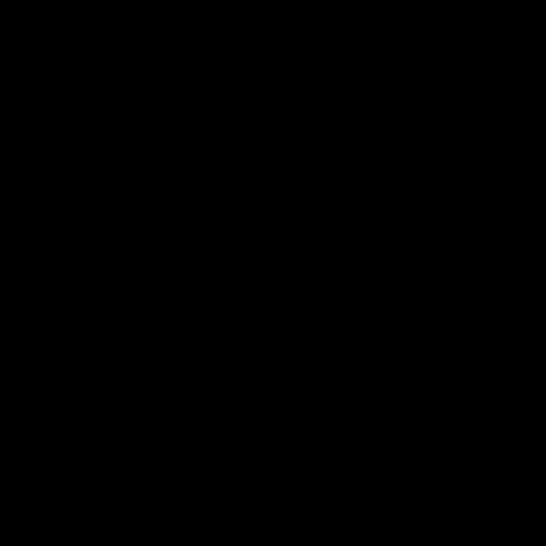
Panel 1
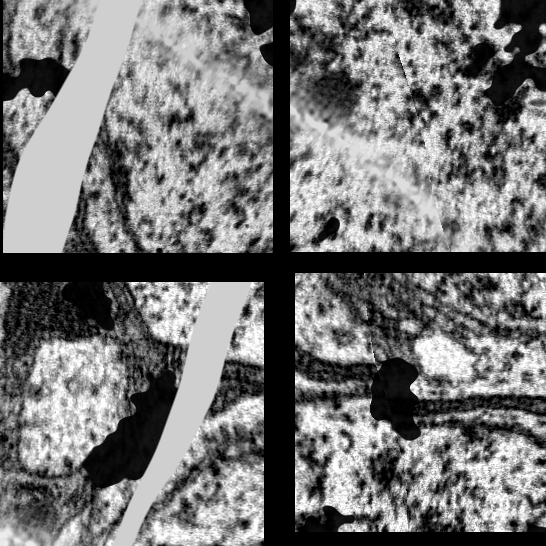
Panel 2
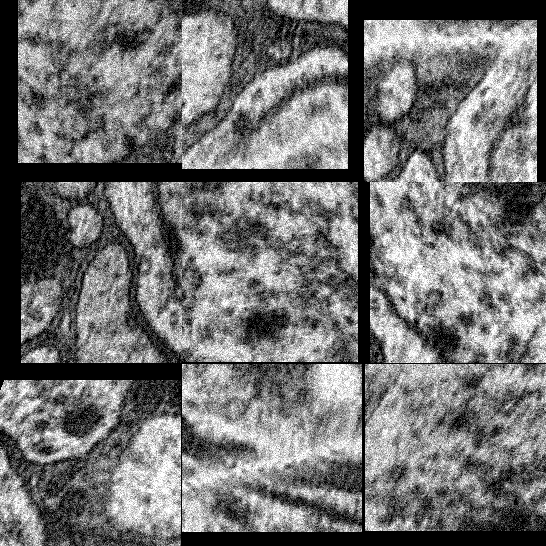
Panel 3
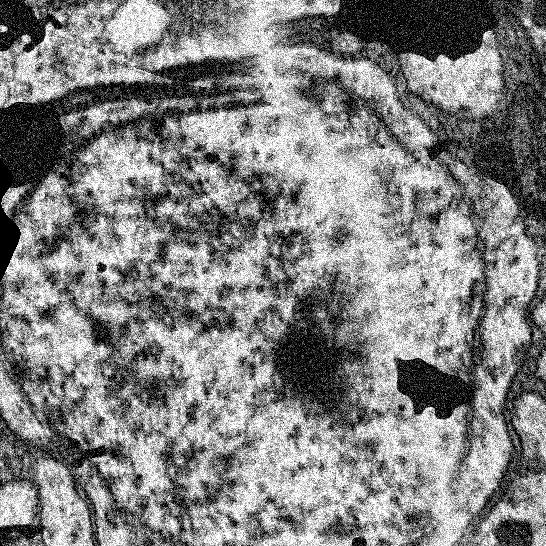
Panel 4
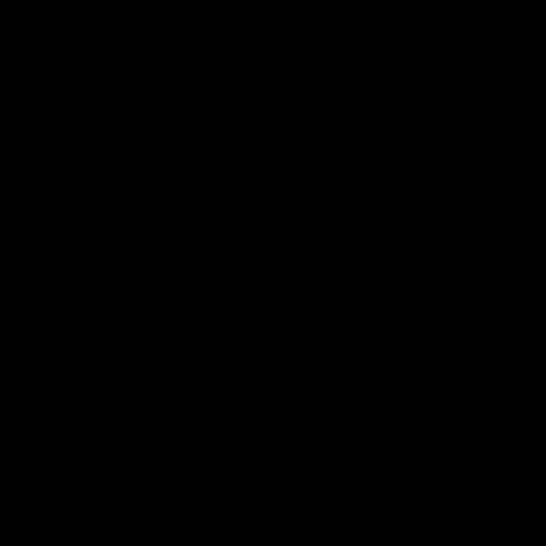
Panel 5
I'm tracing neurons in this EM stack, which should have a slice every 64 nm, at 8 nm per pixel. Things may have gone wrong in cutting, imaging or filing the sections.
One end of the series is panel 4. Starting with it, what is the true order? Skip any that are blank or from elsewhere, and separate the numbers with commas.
4, 2, 3

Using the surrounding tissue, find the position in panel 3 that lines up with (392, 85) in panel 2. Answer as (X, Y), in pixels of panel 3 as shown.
(227, 354)

